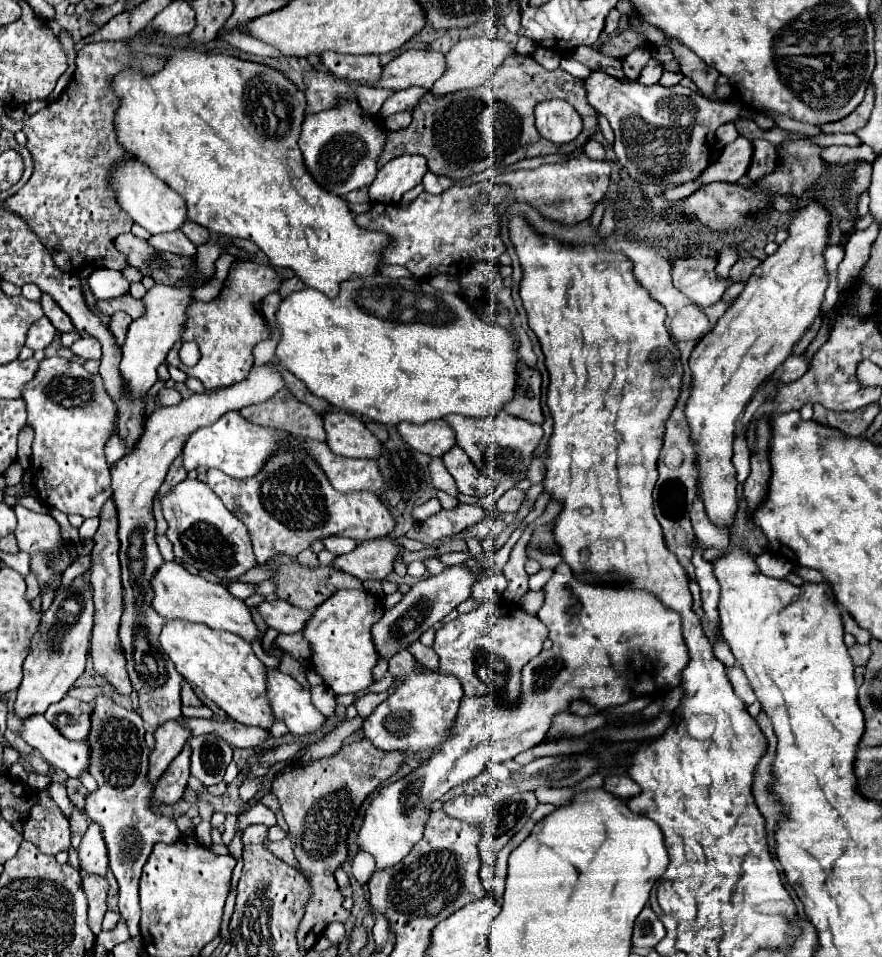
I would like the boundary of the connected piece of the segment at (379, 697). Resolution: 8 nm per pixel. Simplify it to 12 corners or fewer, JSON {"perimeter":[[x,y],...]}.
{"perimeter":[[366,693],[356,701],[362,717],[368,717],[384,699],[386,693]]}

